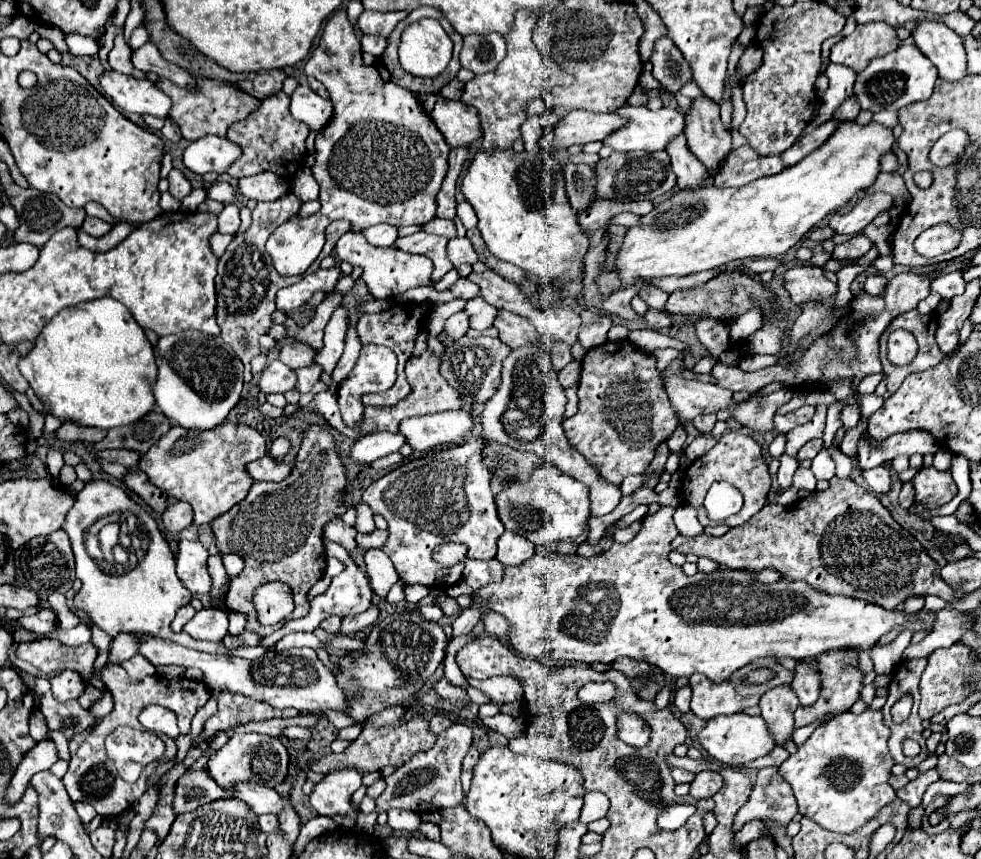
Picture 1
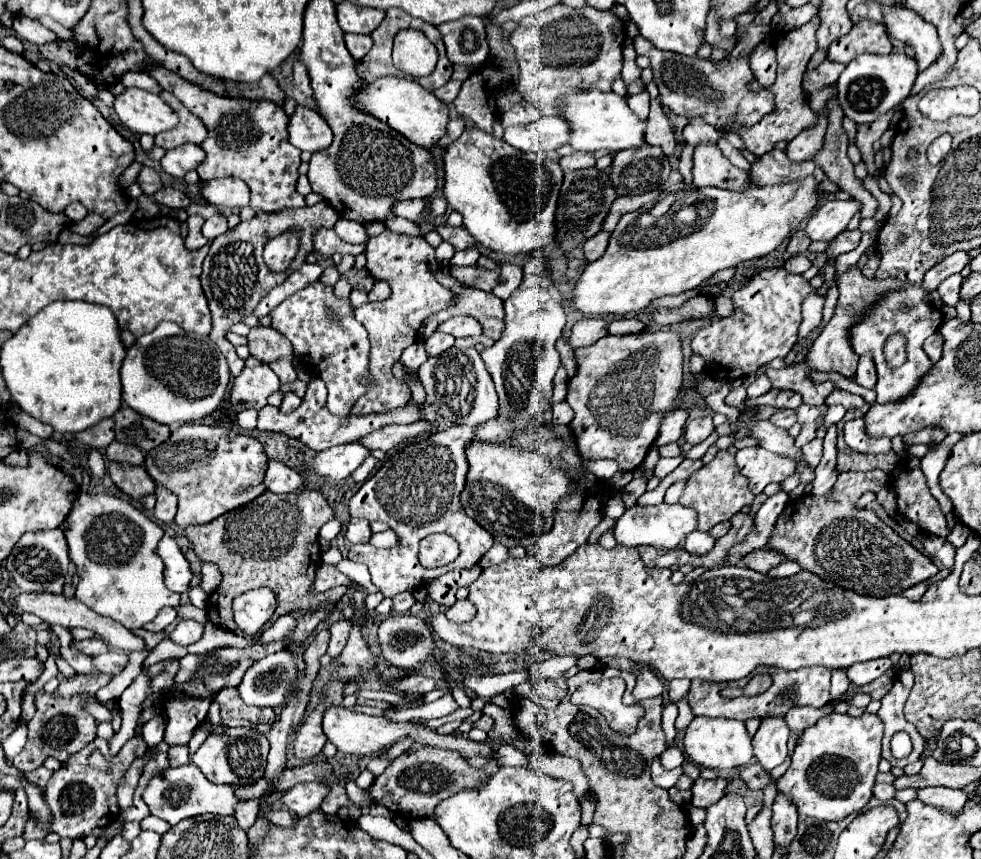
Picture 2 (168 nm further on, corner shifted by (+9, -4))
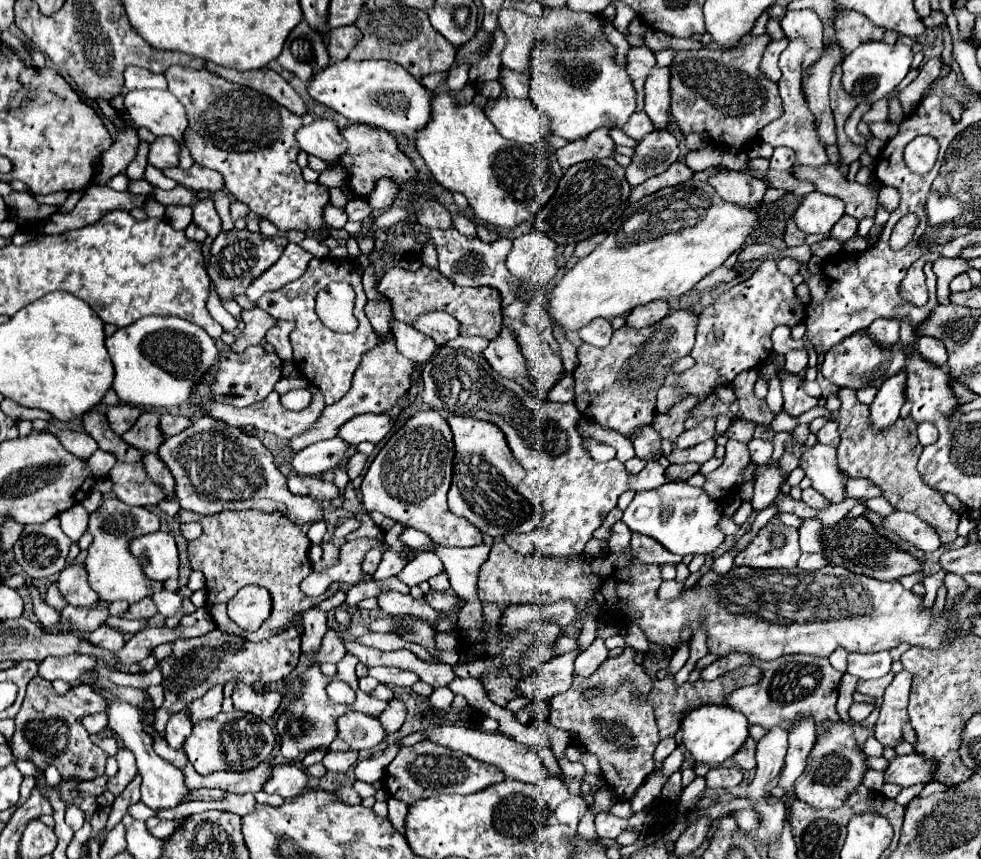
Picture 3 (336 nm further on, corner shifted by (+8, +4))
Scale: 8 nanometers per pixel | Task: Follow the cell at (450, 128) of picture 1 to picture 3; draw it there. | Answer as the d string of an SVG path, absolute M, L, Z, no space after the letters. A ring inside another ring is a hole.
M387 60L333 62L313 80L309 80L309 94L313 100L333 108L351 122L387 128L403 136L413 136L431 120L433 94L403 66Z

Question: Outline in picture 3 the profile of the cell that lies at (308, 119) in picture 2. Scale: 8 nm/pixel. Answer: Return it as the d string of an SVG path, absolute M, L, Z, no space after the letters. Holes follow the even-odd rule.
M315 118L309 126L301 126L295 136L303 152L319 156L327 164L335 162L347 150L347 144L339 136L337 124L327 118Z

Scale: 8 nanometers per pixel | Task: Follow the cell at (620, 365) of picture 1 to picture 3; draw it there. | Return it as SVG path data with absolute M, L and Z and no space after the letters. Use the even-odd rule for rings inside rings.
M677 310L647 328L625 324L613 332L611 342L603 348L583 342L579 348L579 366L573 372L575 406L581 416L633 440L643 426L653 422L657 390L665 376L671 374L673 364L691 352L695 326L697 316Z

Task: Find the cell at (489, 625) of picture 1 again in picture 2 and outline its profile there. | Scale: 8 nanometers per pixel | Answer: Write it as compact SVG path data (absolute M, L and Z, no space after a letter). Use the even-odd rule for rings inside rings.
M456 600L456 604L450 606L444 614L448 620L462 624L462 622L470 622L476 616L476 608L470 600Z

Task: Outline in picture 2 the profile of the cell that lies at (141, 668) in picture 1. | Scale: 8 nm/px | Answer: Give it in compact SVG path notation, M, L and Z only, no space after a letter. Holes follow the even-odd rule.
M110 650L106 654L92 658L92 664L96 664L96 668L104 674L120 674L124 670L126 662L128 662L128 654L120 652L120 650Z

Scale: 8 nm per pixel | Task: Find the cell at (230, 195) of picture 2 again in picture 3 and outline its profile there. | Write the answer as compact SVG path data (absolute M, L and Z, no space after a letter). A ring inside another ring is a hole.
M193 164L189 170L181 170L181 168L167 168L163 172L167 178L173 178L177 184L185 186L185 188L191 188L195 192L201 192L201 190L223 190L225 188L225 180L219 172L215 170L209 170L205 166L199 166L199 164Z

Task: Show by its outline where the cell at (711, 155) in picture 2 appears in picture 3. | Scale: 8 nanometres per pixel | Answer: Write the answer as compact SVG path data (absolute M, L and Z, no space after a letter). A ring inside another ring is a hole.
M717 168L717 174L711 174L707 182L717 190L719 196L733 200L745 208L759 206L767 190L767 184L763 180L753 178L749 172L729 168Z

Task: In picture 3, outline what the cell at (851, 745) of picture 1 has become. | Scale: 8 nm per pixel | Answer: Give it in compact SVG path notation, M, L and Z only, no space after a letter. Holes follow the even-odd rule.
M825 720L823 734L817 734L813 750L807 758L805 772L795 780L795 794L799 800L813 808L841 808L843 802L861 786L863 774L867 770L867 756L863 754L863 744L869 738L869 728L855 720Z

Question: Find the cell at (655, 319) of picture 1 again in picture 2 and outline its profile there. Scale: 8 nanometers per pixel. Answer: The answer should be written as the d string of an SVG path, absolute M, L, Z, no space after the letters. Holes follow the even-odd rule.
M717 297L715 299L716 312L720 317L728 317L734 313L734 306L731 298Z

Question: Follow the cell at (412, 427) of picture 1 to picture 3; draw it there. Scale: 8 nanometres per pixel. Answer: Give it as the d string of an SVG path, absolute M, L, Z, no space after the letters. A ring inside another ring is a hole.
M361 414L345 422L339 428L339 434L351 446L357 446L363 440L377 444L389 434L391 428L393 428L393 418L389 414Z

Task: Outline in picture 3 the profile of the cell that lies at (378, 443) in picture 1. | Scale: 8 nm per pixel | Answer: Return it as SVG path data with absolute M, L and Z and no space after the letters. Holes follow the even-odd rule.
M339 436L317 442L295 454L293 468L297 474L303 474L303 476L323 474L323 472L335 470L341 464L341 460L345 460L347 450L349 450L349 444Z

